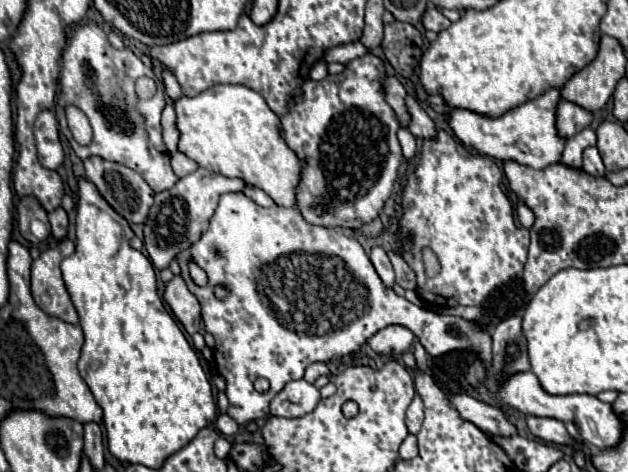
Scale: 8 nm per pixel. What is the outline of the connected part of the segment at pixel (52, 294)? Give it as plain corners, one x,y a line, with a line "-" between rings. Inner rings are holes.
70,240
60,242
56,248
48,248
32,262
32,298
50,316
68,324
78,324
78,314
66,292
60,262
74,252

